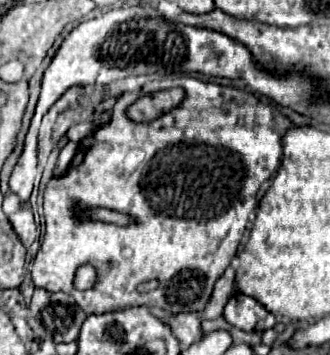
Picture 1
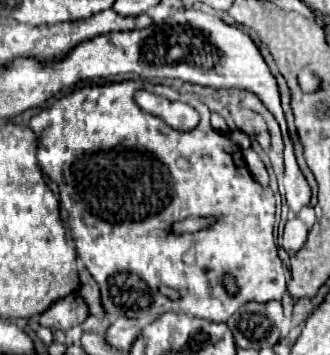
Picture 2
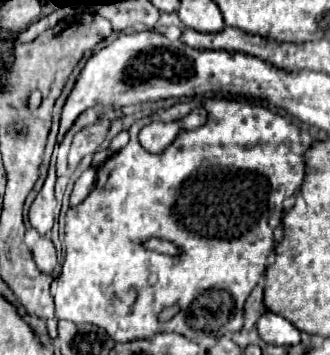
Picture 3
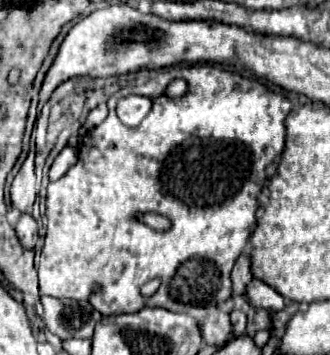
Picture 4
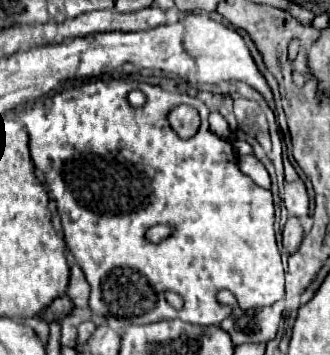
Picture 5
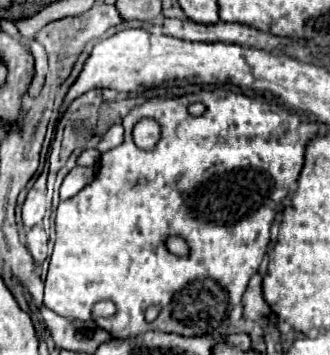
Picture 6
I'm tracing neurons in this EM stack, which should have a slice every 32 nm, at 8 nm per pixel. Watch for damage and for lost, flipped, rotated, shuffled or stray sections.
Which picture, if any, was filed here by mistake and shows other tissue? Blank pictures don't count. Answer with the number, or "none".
none

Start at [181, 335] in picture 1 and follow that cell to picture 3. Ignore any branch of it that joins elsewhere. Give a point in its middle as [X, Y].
[227, 354]

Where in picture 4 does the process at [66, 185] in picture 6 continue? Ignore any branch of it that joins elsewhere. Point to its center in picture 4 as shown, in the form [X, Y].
[67, 158]

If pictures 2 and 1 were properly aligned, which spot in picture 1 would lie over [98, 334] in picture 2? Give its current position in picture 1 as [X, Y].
[215, 332]

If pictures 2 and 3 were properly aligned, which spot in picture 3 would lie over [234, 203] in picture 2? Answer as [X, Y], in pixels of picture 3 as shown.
[105, 222]

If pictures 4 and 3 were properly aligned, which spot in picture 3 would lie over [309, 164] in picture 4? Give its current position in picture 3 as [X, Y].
[329, 197]

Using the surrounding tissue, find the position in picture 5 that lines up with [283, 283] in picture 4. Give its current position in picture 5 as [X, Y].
[40, 298]

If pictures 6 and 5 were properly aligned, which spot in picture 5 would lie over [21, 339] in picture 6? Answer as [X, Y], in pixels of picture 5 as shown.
[306, 330]

